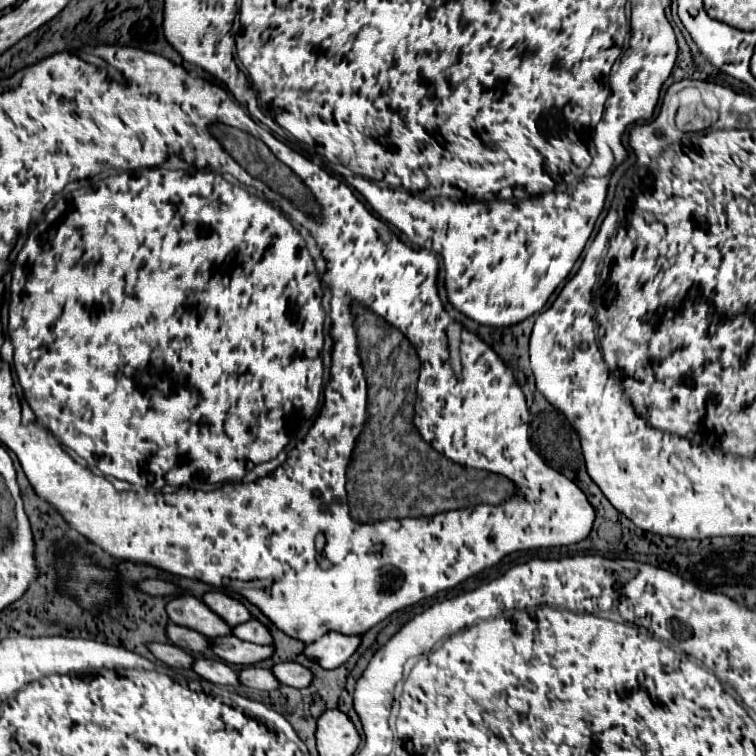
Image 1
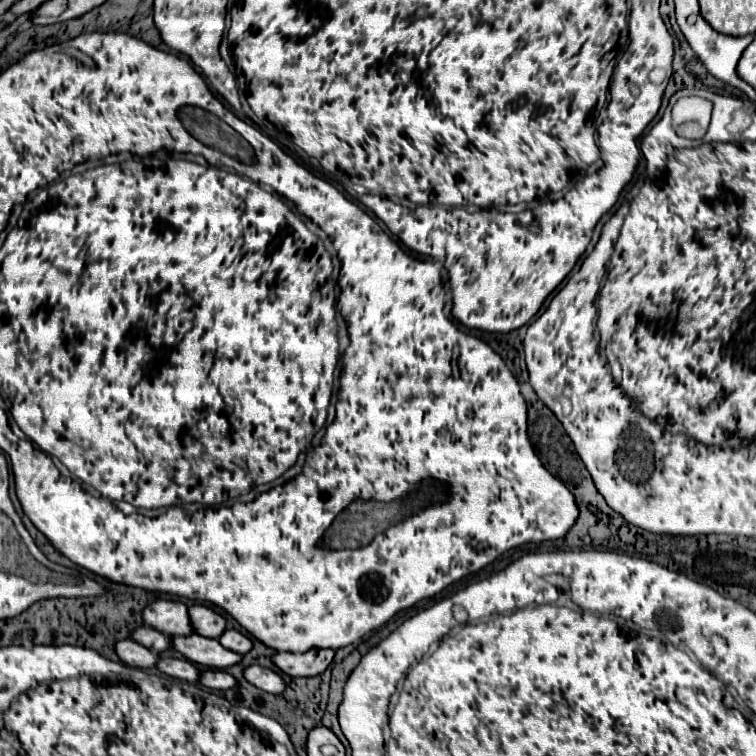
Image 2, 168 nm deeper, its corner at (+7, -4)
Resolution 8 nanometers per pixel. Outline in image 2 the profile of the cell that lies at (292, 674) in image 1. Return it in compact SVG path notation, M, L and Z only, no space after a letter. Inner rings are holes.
M252 665L252 667L246 667L244 669L244 679L248 683L252 683L254 687L266 691L266 693L280 693L284 689L284 681L278 673L266 669L266 667L258 667L258 665Z

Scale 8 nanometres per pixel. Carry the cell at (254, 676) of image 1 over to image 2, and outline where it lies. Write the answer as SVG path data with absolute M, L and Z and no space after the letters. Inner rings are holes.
M202 669L198 683L210 689L230 689L236 687L236 679L226 673L226 671L218 671L218 669Z

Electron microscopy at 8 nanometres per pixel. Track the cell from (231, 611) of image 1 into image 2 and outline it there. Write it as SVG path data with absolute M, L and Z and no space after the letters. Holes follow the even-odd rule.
M192 605L188 609L188 615L190 615L190 623L192 623L194 633L198 633L202 637L218 639L220 633L226 629L226 619L204 605Z

